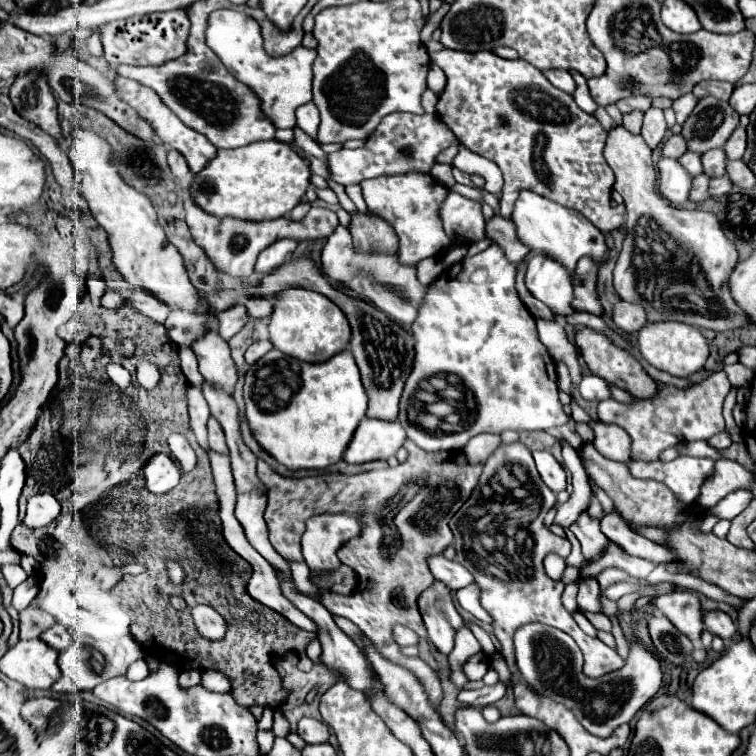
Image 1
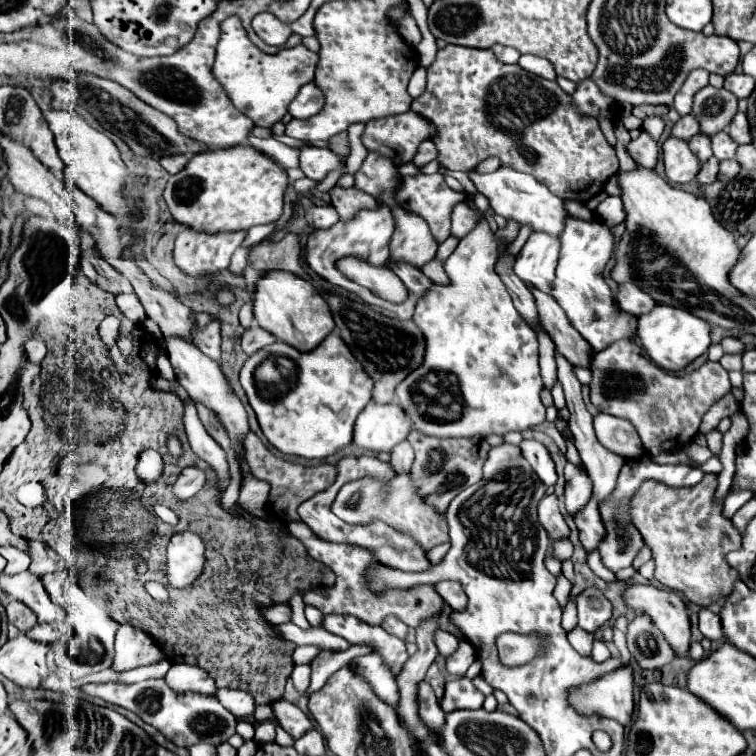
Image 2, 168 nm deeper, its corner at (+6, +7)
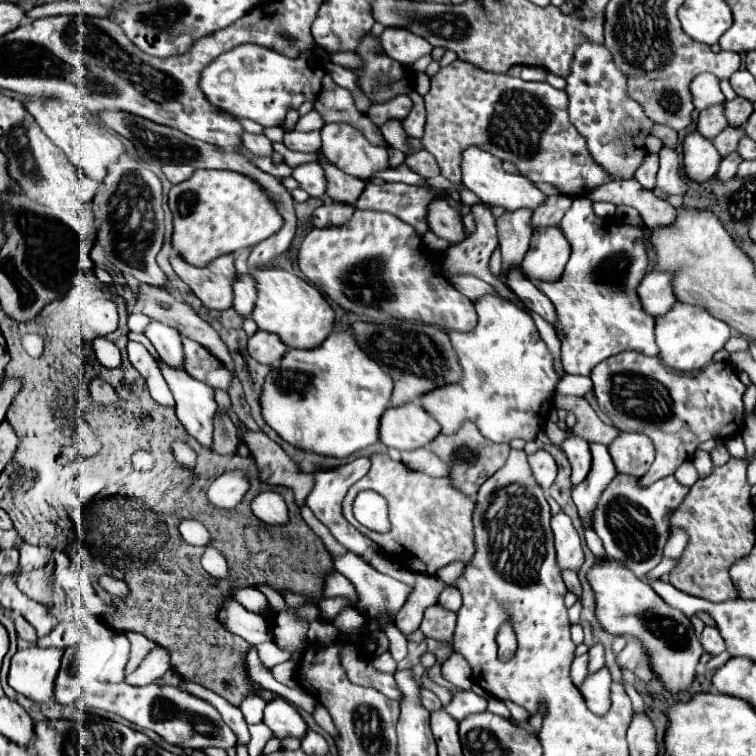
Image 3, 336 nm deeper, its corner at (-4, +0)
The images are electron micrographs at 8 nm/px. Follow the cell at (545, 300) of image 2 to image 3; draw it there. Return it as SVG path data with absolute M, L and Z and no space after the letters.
M511 270L509 274L509 288L523 300L523 304L533 310L535 314L539 314L541 318L545 318L549 324L555 324L555 306L547 300L547 296L543 296L543 292L539 292L539 288L535 284L531 284L521 270Z

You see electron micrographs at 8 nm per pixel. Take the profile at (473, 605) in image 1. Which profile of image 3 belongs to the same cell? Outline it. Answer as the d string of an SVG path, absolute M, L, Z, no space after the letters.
M445 586L445 590L439 596L439 604L449 608L449 610L453 610L453 612L457 612L461 608L461 594L459 594L459 590L455 586Z

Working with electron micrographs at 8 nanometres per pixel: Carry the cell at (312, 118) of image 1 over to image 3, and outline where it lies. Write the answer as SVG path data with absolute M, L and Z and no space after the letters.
M328 73L322 80L321 94L315 100L313 110L317 110L323 116L325 124L347 122L347 124L359 128L359 132L363 132L369 142L387 148L387 142L381 136L381 130L367 118L367 114L363 114L355 108L355 100L353 100L351 92L341 88L339 84L335 84Z

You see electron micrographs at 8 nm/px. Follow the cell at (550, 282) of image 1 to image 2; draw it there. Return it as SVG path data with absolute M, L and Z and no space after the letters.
M533 231L515 257L515 273L521 281L531 283L537 289L549 291L559 257L559 239L547 233Z

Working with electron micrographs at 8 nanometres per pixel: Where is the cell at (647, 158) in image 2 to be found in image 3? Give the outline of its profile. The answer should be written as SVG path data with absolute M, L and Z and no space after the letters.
M647 154L647 160L635 170L635 178L645 186L645 188L655 188L655 178L659 170L659 158L655 154Z

